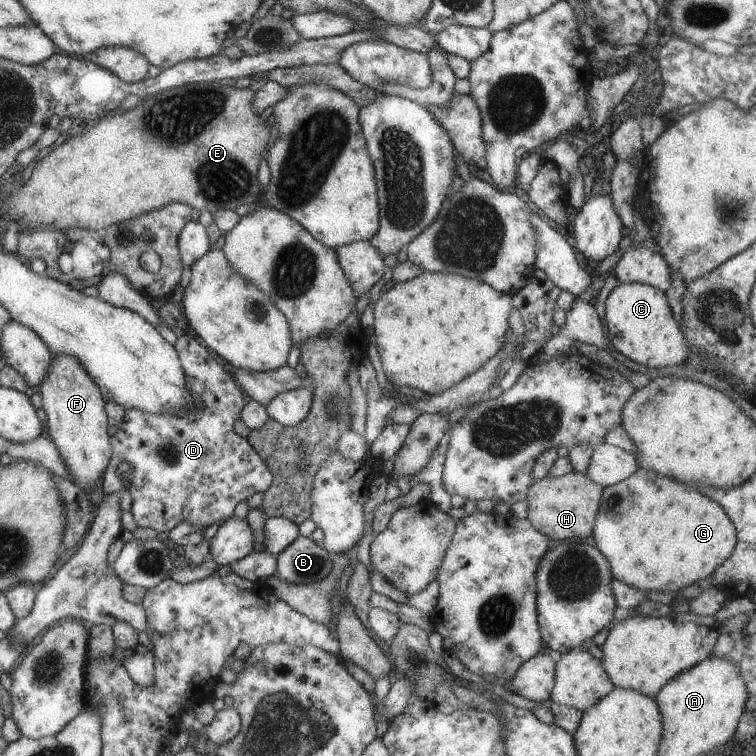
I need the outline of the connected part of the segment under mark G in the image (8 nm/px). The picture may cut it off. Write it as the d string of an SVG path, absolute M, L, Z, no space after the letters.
M639 468L626 480L603 488L592 536L596 548L608 560L613 578L638 590L673 594L711 576L728 560L737 543L736 527L720 504L698 489L692 490L692 487L678 480L648 472L646 468Z

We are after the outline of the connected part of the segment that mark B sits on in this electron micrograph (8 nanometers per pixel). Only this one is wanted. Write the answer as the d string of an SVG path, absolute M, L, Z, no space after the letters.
M299 536L277 555L276 578L290 584L312 584L326 578L333 567L332 555L312 538Z

